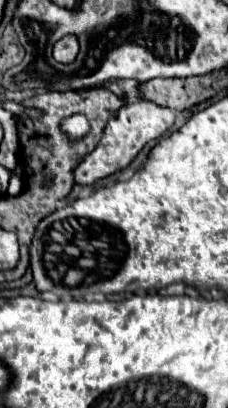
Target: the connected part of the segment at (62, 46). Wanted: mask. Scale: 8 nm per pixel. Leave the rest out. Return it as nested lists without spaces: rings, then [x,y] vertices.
[[[66,35],[66,37],[62,37],[62,39],[58,39],[58,41],[54,43],[52,55],[54,55],[54,59],[60,61],[60,63],[70,63],[70,61],[76,59],[78,49],[80,49],[78,37],[76,37],[76,35]]]

